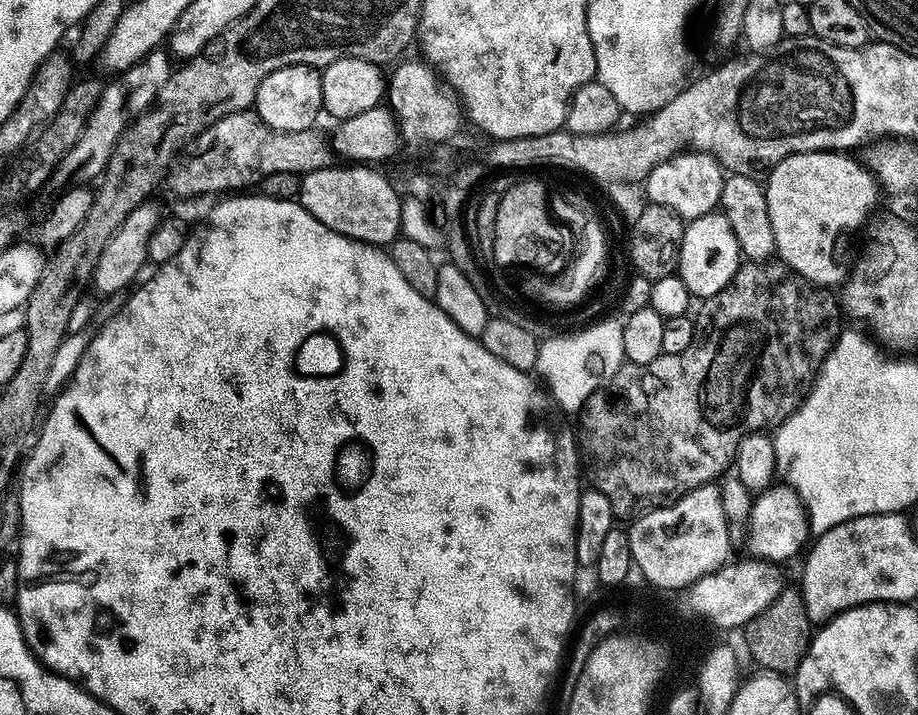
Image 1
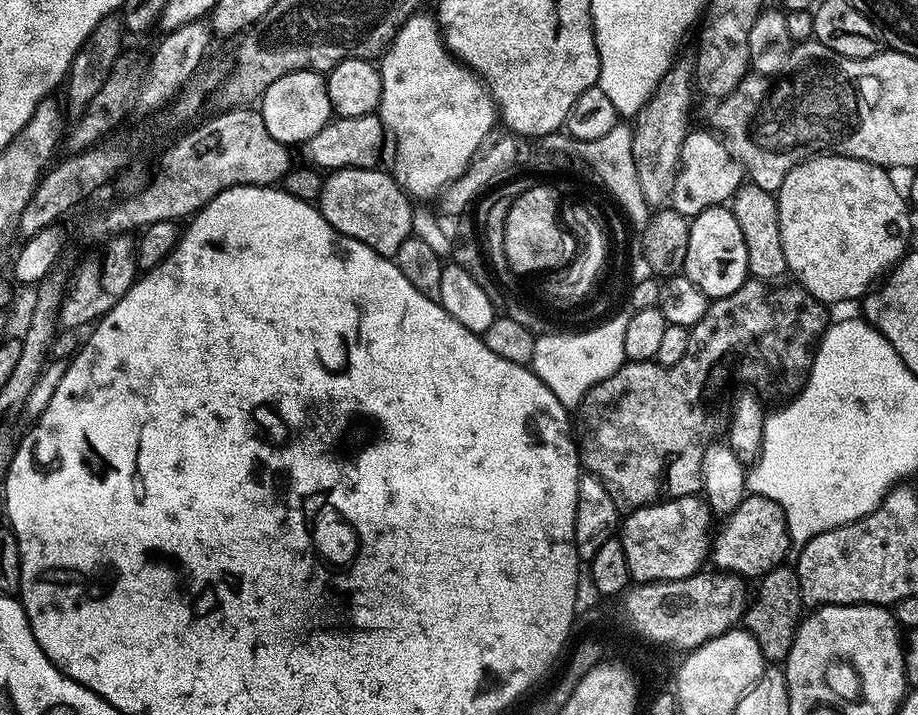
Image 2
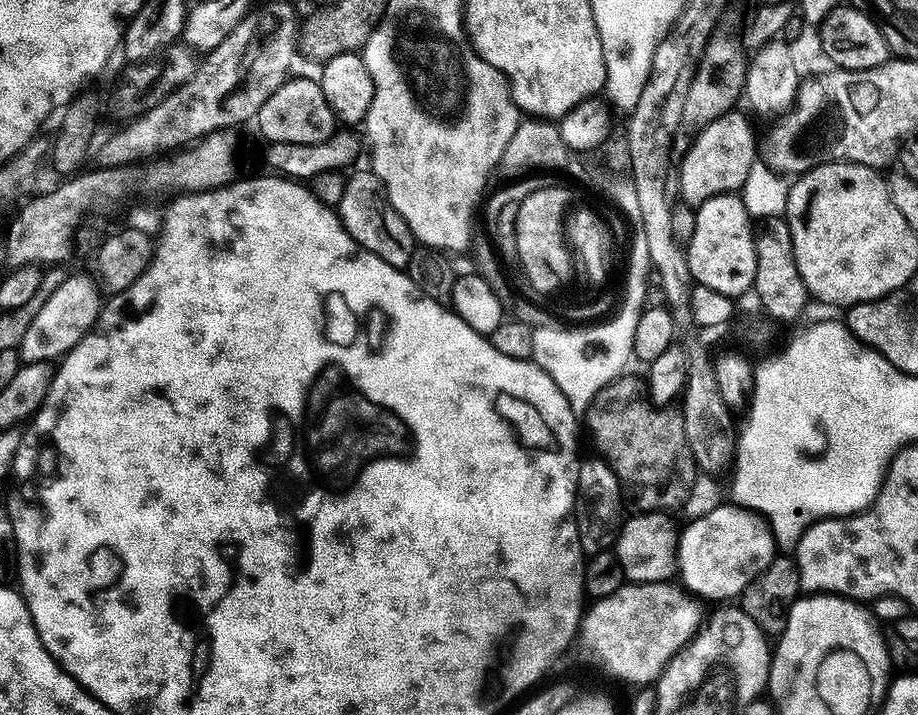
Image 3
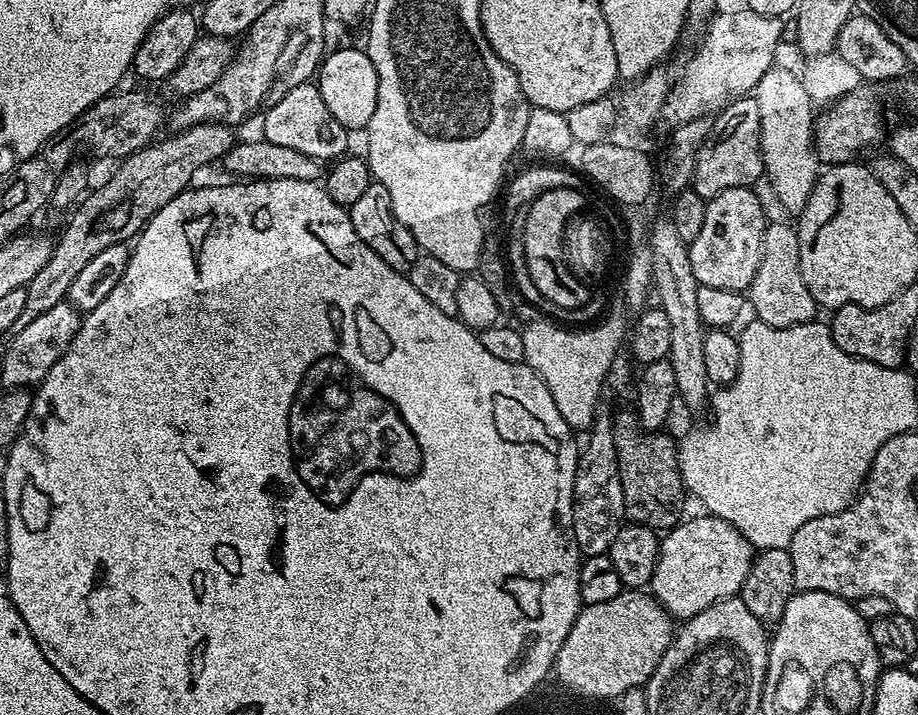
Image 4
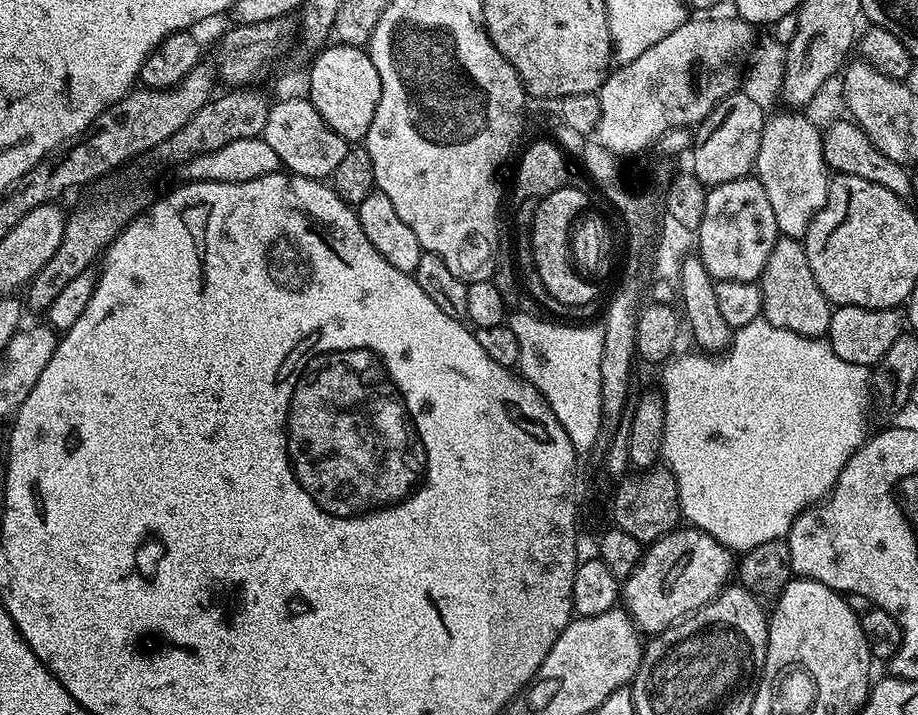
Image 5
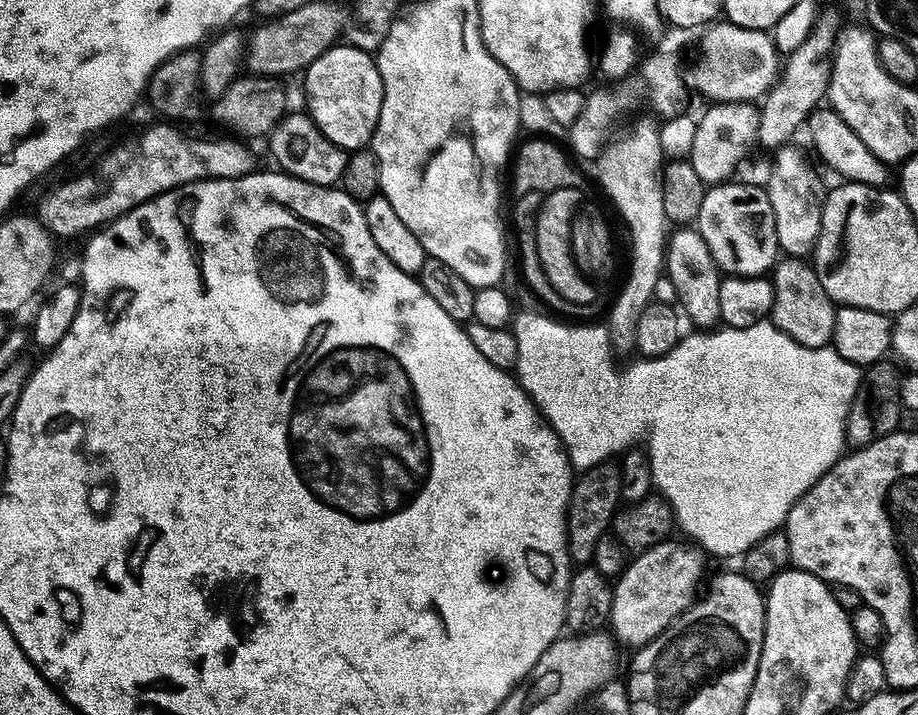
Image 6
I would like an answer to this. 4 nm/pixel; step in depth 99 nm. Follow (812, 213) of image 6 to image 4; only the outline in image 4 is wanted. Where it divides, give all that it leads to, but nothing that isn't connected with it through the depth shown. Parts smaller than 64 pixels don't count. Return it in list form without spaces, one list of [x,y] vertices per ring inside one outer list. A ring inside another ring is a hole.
[[[777,66],[765,72],[752,95],[758,102],[760,153],[765,179],[769,180],[779,202],[792,214],[799,213],[820,173],[814,147],[814,104],[797,73]]]

